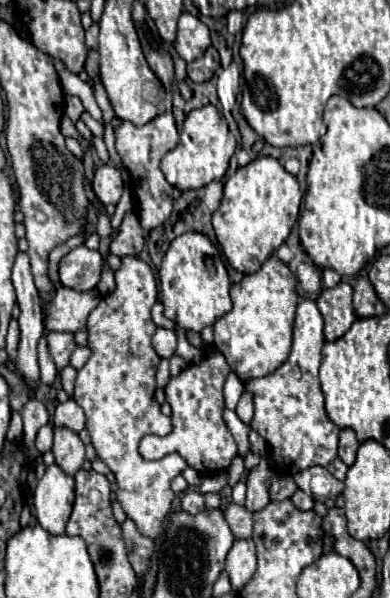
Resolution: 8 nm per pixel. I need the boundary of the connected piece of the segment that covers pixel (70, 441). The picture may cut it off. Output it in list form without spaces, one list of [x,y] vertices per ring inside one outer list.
[[[54,428],[54,458],[56,464],[68,474],[74,476],[84,462],[84,444],[76,432],[68,428]]]

